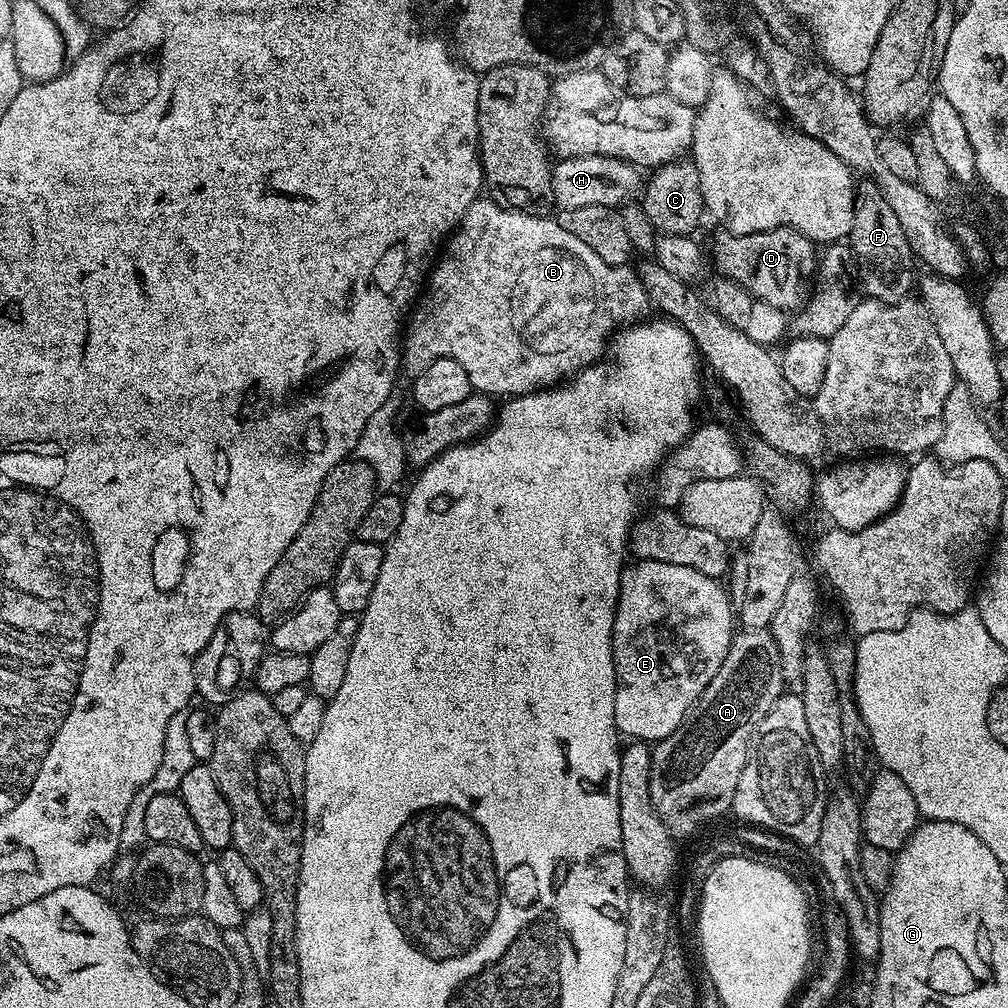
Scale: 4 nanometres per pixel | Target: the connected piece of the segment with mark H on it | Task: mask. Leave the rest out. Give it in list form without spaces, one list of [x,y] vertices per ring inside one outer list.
[[[565,156],[552,165],[552,203],[557,209],[578,210],[578,206],[606,206],[616,208],[627,196],[632,196],[642,184],[636,165],[609,156]]]

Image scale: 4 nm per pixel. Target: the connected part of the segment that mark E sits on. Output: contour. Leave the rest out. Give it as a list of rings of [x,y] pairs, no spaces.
[[[636,560],[625,567],[620,576],[620,597],[612,631],[616,667],[614,722],[621,737],[655,742],[674,734],[702,690],[706,690],[710,678],[718,674],[718,666],[722,666],[734,635],[734,604],[728,601],[720,583],[717,577],[698,574],[690,566],[674,566],[670,562]]]

